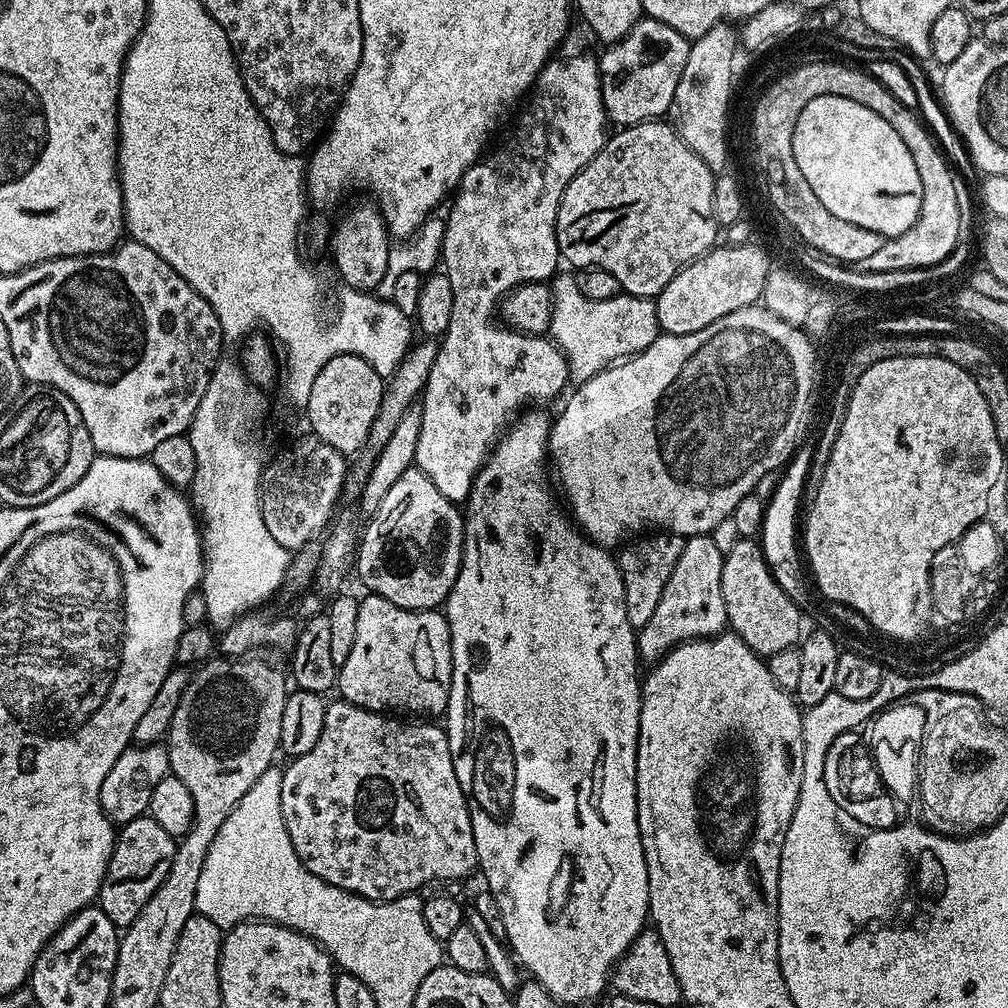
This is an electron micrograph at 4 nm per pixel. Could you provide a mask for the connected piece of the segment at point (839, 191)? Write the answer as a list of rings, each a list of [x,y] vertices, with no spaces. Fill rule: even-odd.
[[[837,96],[814,98],[813,101],[806,102],[806,106],[802,106],[802,112],[798,114],[798,122],[794,126],[792,142],[794,162],[798,162],[798,167],[806,182],[810,184],[810,189],[814,190],[818,201],[822,202],[826,210],[830,214],[834,214],[834,218],[842,218],[842,222],[854,222],[854,226],[874,230],[885,238],[901,236],[906,230],[910,230],[910,226],[914,226],[914,222],[919,218],[922,210],[922,182],[918,179],[914,158],[910,158],[910,150],[906,150],[906,145],[902,143],[902,138],[898,138],[894,126],[890,126],[890,122],[885,122],[883,118],[878,118],[878,114],[874,114],[874,110],[870,110],[866,106],[858,106],[858,102],[850,102],[850,98],[838,98]]]

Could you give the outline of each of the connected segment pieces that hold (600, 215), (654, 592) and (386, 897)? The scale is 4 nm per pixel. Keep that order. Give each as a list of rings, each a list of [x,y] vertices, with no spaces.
[[[651,119],[632,127],[621,127],[605,139],[599,154],[568,183],[562,194],[556,215],[556,237],[561,257],[567,263],[569,260],[576,270],[610,270],[627,295],[655,298],[677,272],[712,251],[717,243],[715,181],[716,176],[706,162],[686,146],[671,123]]]
[[[667,530],[645,536],[648,536],[645,540],[633,539],[628,542],[633,544],[625,543],[619,549],[621,552],[618,552],[618,563],[626,594],[626,618],[630,626],[637,630],[644,628],[648,619],[653,616],[654,606],[658,606],[658,598],[662,598],[662,590],[666,590],[666,582],[670,582],[670,574],[674,574],[678,558],[682,558],[685,542],[685,537]]]
[[[339,698],[333,699],[332,704],[329,703],[324,709],[324,721],[322,722],[322,734],[318,734],[318,742],[314,742],[314,750],[306,750],[306,754],[295,757],[291,761],[292,764],[289,768],[283,769],[284,777],[282,778],[282,822],[286,822],[286,834],[290,834],[290,842],[294,846],[294,850],[298,854],[298,858],[302,862],[302,866],[306,866],[306,870],[310,870],[310,874],[314,874],[318,878],[322,878],[326,882],[330,882],[330,886],[338,886],[342,890],[347,892],[353,892],[358,894],[362,898],[367,900],[378,900],[381,902],[387,902],[390,900],[396,900],[400,896],[411,896],[419,893],[420,887],[423,884],[428,884],[431,880],[460,880],[463,876],[468,876],[473,871],[474,873],[478,868],[478,861],[476,859],[476,847],[474,846],[474,830],[472,829],[472,823],[470,822],[470,810],[468,809],[468,799],[464,797],[464,791],[462,786],[458,782],[458,774],[454,774],[454,762],[452,761],[452,751],[448,745],[448,733],[443,727],[440,728],[439,723],[436,722],[408,722],[412,724],[403,724],[403,719],[393,718],[391,715],[383,712],[371,712],[366,710],[362,706],[354,706],[348,700],[342,700]]]

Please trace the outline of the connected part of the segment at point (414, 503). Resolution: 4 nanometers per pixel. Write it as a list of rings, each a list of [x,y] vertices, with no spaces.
[[[413,466],[410,470],[406,470],[406,474],[402,474],[402,478],[398,478],[398,482],[394,482],[394,487],[388,491],[386,498],[382,498],[382,506],[378,506],[378,510],[367,523],[368,529],[362,532],[359,537],[358,551],[354,557],[355,575],[360,575],[361,582],[368,587],[367,591],[371,595],[381,596],[390,602],[394,602],[394,606],[402,606],[415,612],[439,609],[444,601],[448,599],[450,590],[454,586],[454,578],[458,578],[458,570],[460,569],[462,546],[464,545],[464,518],[461,509],[457,505],[451,504],[446,498],[446,494],[441,494],[438,486],[434,486],[434,482],[430,482],[430,478],[426,478],[426,474],[422,474],[420,468]]]

